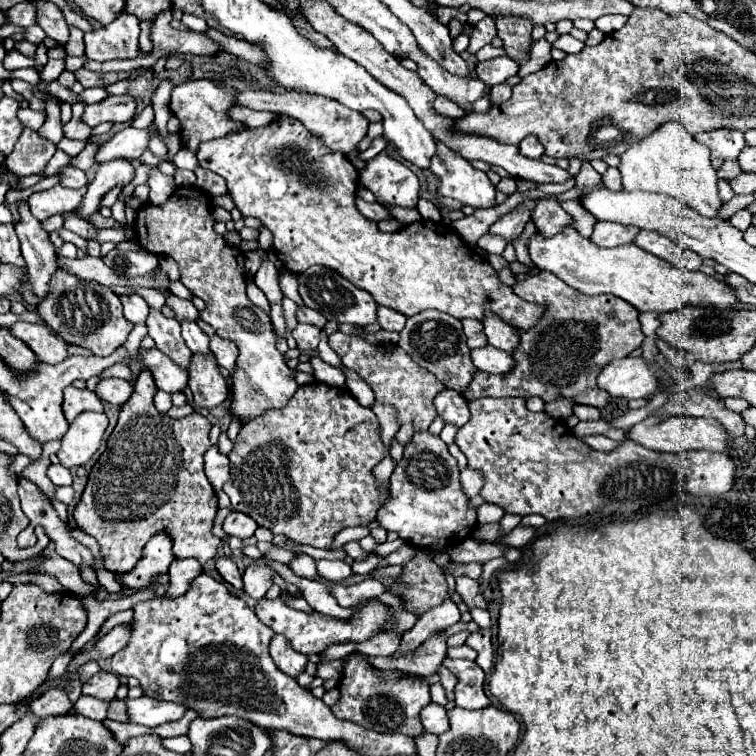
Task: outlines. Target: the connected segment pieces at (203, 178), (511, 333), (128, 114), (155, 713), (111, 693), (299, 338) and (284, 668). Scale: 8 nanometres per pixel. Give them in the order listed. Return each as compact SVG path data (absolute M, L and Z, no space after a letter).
M199 168L199 170L195 170L195 176L197 176L197 186L209 196L219 196L219 194L225 194L228 191L225 178L221 178L219 174L215 174L211 170Z
M493 314L485 316L483 326L485 326L485 336L487 336L491 346L495 346L495 348L499 348L499 350L503 350L507 354L515 352L515 348L519 346L519 334L517 334L515 328L511 328L505 322L501 322Z
M121 94L109 96L99 104L89 104L81 120L93 128L99 122L131 122L135 118L135 112L137 100L129 94Z
M149 696L127 700L129 722L151 726L151 728L165 724L165 722L179 720L183 716L183 712L185 712L185 708L179 708L179 704L171 704L171 702L149 698Z
M101 670L91 680L87 680L83 684L83 694L109 702L109 700L115 698L117 688L119 688L119 678L115 674L111 674L111 672Z
M299 324L293 330L293 338L297 342L297 348L301 350L315 350L319 344L319 336L321 336L321 330L311 324Z
M275 636L275 638L271 640L271 658L273 658L275 666L277 666L281 672L289 674L291 678L295 678L295 676L299 676L301 672L305 672L305 666L307 666L307 662L309 662L307 656L295 652L295 650L287 644L287 640L283 640L283 636Z

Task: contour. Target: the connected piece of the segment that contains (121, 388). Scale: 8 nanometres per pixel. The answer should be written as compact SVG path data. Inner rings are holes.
M103 378L99 384L97 384L97 390L101 400L109 402L109 404L125 404L133 392L133 386L127 382L127 380L121 380L121 378Z

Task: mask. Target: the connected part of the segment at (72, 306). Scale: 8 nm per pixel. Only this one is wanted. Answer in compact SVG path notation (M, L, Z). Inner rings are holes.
M59 270L53 274L49 286L47 298L39 304L39 314L67 344L89 348L97 356L109 356L133 330L133 326L123 318L119 296L115 296L107 286L93 280L79 280L77 276Z

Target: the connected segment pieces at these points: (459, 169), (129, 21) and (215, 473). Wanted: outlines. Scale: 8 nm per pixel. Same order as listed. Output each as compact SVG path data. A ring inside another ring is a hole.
M437 142L437 152L429 166L439 178L439 192L443 196L455 198L471 208L493 208L495 206L495 186L485 172L475 170L459 152Z
M121 12L111 24L84 35L85 56L97 62L113 58L135 58L139 52L139 18Z
M213 445L205 454L205 474L211 480L211 486L219 492L221 486L227 482L229 476L229 458L219 450L219 446Z

